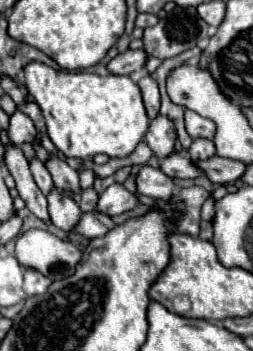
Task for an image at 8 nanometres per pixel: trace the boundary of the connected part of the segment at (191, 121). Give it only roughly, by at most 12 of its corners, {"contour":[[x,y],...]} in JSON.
{"contour":[[186,111],[186,131],[192,139],[212,139],[216,125]]}

